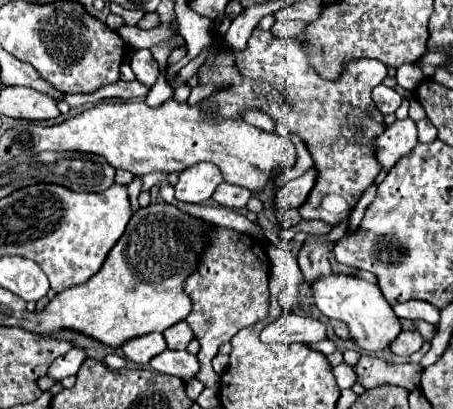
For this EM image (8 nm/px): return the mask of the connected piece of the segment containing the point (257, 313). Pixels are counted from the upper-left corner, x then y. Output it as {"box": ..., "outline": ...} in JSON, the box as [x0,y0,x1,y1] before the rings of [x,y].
{"box":[187,227,269,387],"outline":[[[217,227],[211,233],[211,245],[207,253],[203,253],[199,269],[187,279],[187,295],[193,301],[193,311],[187,315],[187,323],[193,329],[195,339],[201,343],[199,373],[197,379],[205,387],[219,387],[219,375],[213,371],[213,357],[219,347],[227,343],[239,329],[255,325],[269,313],[269,257],[265,245],[261,245],[255,237],[245,233],[237,233],[233,229]]]}

